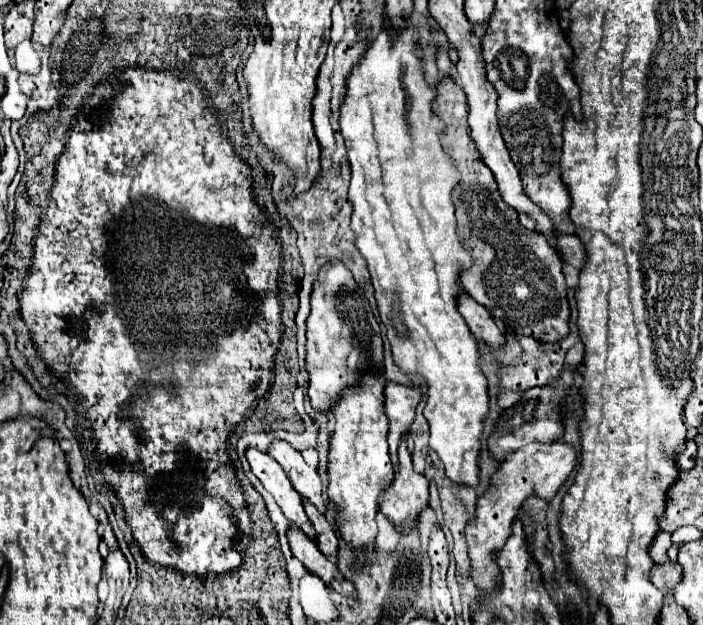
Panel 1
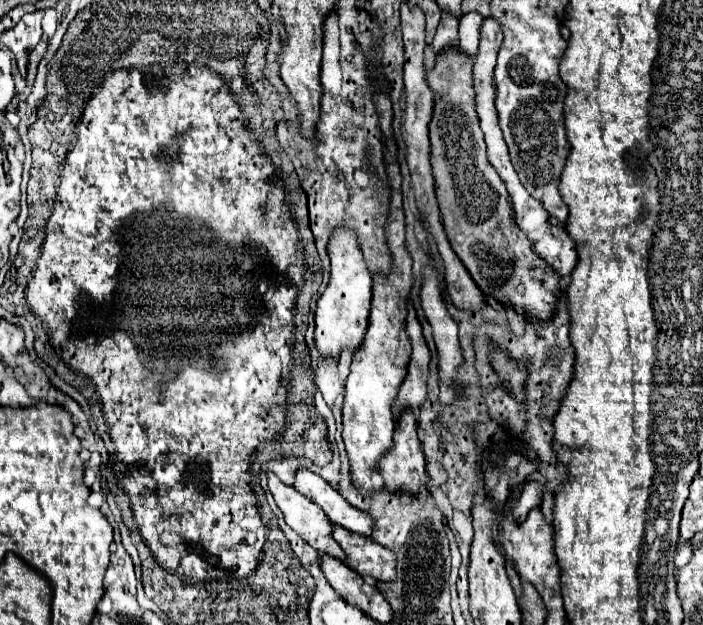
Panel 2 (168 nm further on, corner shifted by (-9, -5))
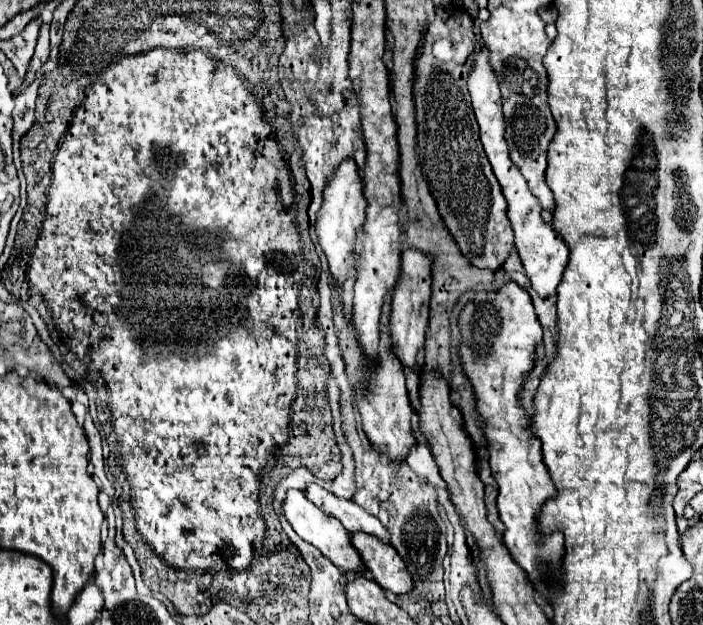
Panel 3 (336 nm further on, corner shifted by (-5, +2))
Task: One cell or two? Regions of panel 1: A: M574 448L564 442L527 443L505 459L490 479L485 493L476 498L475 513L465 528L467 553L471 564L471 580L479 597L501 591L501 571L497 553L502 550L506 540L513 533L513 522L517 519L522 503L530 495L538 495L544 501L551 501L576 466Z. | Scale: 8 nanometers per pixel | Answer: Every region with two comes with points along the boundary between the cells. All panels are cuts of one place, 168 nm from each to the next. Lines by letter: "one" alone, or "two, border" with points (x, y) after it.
A: one

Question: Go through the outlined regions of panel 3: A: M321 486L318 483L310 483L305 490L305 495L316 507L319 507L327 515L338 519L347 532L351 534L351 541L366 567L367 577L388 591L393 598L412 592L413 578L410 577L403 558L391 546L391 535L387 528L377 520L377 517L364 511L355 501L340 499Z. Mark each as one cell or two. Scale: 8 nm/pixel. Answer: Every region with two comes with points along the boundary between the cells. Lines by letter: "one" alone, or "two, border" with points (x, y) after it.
A: two, border (351, 534), (357, 531), (367, 532), (389, 544)

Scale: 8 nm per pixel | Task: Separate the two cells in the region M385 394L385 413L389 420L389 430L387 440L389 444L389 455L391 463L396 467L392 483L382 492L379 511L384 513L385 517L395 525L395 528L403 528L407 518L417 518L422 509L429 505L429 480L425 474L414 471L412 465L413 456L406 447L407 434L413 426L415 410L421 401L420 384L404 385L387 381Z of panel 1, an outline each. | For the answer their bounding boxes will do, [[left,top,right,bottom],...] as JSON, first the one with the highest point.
[[385,381,421,466],[379,434,429,528]]

